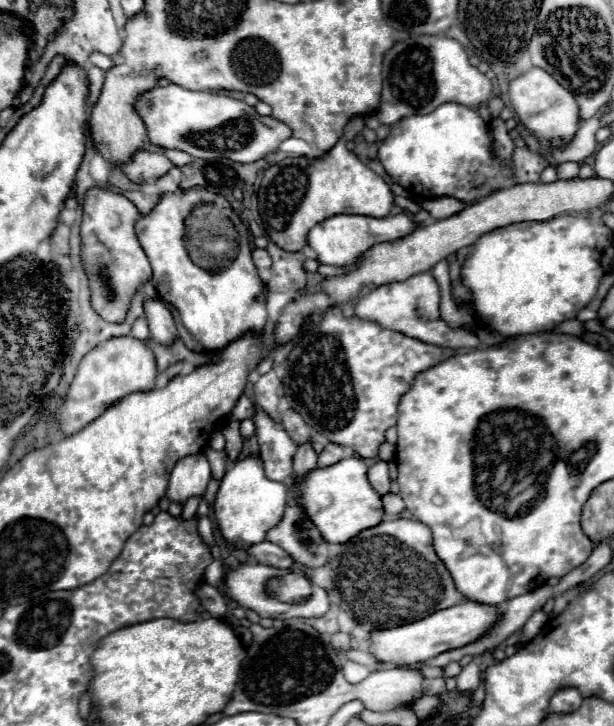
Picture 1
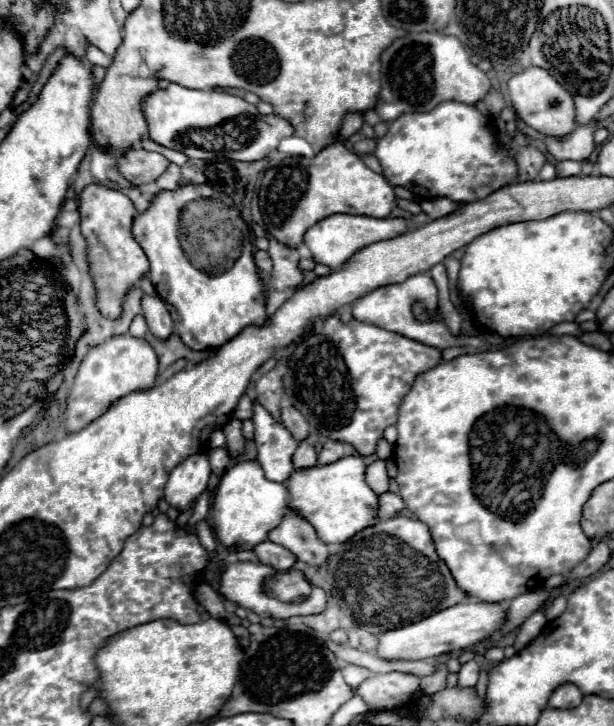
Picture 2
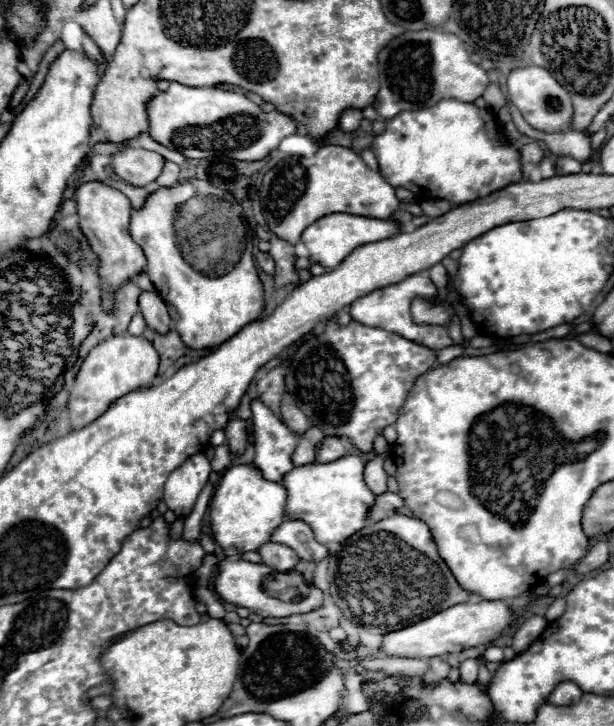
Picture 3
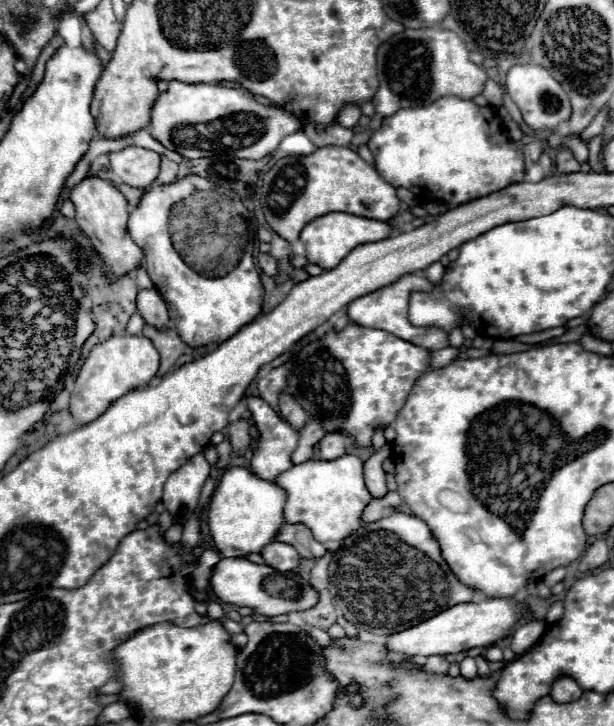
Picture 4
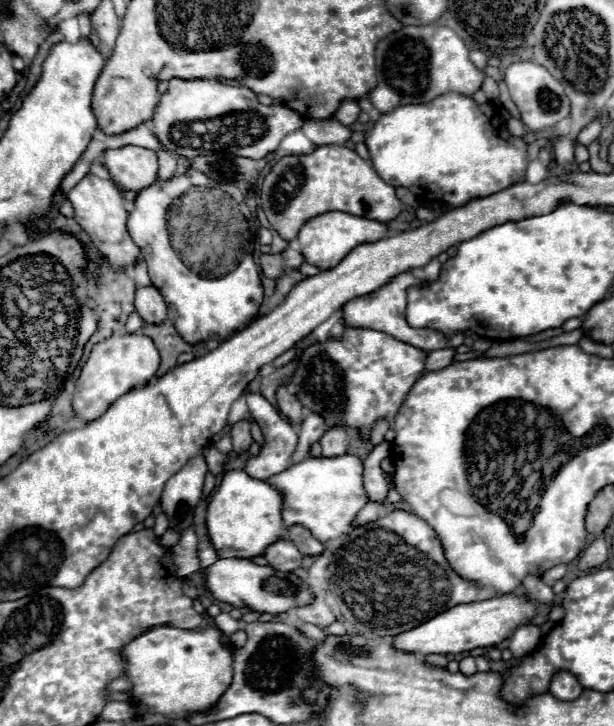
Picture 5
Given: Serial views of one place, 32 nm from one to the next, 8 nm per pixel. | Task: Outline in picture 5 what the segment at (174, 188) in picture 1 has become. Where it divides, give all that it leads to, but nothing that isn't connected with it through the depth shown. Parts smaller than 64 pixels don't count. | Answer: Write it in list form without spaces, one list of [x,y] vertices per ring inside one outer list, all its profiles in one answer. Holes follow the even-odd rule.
[[[168,150],[158,152],[158,160],[160,160],[158,180],[170,180],[172,176],[176,176],[176,160],[172,158],[172,152],[168,152]]]

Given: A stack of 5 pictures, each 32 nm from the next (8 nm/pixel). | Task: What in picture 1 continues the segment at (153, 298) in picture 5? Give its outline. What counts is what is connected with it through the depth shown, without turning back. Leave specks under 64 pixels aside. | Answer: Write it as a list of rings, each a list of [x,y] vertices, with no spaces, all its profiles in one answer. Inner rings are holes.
[[[146,300],[144,302],[148,326],[152,338],[162,346],[172,346],[178,340],[178,328],[174,324],[174,318],[166,304],[162,300]]]

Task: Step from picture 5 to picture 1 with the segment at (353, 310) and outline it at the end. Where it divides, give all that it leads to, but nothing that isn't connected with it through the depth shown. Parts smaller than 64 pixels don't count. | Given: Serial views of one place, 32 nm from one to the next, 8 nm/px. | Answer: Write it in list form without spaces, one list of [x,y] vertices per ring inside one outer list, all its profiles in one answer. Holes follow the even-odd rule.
[[[420,272],[402,282],[392,282],[376,288],[374,292],[358,298],[356,316],[374,320],[388,330],[398,330],[406,336],[418,338],[428,344],[436,344],[442,348],[478,348],[480,340],[474,332],[466,328],[450,328],[440,316],[440,286],[432,272]]]

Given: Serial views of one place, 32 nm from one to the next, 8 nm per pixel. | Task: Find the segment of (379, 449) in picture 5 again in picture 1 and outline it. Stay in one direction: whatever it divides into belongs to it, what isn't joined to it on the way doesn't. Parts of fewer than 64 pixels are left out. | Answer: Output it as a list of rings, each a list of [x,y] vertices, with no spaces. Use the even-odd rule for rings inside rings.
[[[378,460],[370,470],[368,470],[368,480],[372,488],[378,494],[388,494],[390,492],[390,476],[388,476],[388,464]]]

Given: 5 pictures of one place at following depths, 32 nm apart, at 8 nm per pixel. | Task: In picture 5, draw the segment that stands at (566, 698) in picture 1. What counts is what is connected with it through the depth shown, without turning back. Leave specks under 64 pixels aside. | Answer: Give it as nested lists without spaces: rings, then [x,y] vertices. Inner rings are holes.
[[[558,672],[552,678],[550,694],[556,696],[556,700],[576,700],[576,696],[580,696],[580,692],[582,692],[582,686],[570,672]]]

